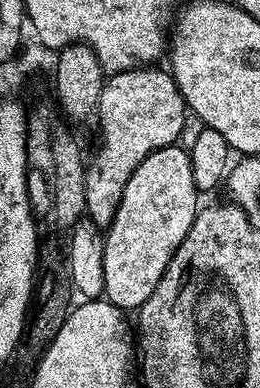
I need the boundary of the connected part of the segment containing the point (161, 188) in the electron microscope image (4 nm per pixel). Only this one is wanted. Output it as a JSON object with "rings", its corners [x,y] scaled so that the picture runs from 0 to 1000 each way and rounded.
{"rings":[[[669,371],[631,376],[535,433],[488,464],[488,485],[473,485],[473,515],[458,526],[458,546],[442,546],[442,567],[412,588],[404,603],[404,647],[396,649],[396,722],[404,724],[400,765],[435,789],[454,789],[469,804],[523,802],[558,776],[581,753],[612,732],[627,701],[650,688],[654,670],[673,660],[688,629],[719,608],[735,577],[758,564],[765,528],[758,531],[765,495],[750,485],[750,464],[735,454],[735,412],[723,384],[708,374]]]}

